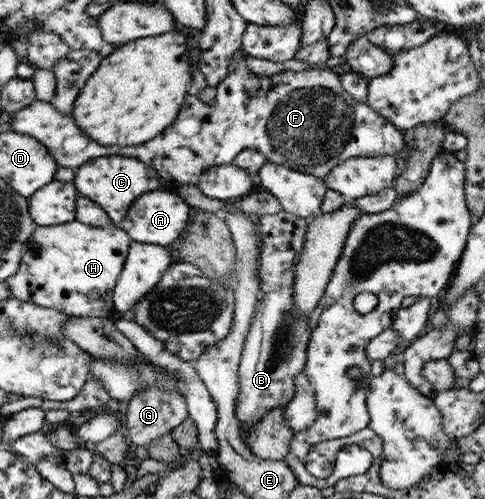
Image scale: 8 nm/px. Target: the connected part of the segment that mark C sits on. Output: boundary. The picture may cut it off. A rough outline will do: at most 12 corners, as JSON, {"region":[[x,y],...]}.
{"region":[[114,154],[76,169],[78,194],[114,223],[144,192],[160,189],[154,167]]}

